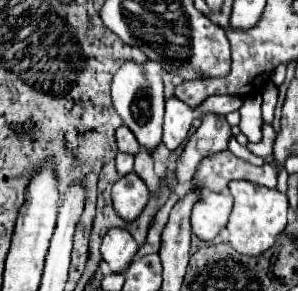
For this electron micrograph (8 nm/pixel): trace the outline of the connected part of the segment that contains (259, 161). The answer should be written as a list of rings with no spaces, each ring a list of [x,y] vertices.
[[[232,136],[228,143],[228,149],[237,157],[242,158],[249,163],[257,166],[261,166],[264,164],[264,159],[252,154],[246,146],[240,145],[236,138]]]

